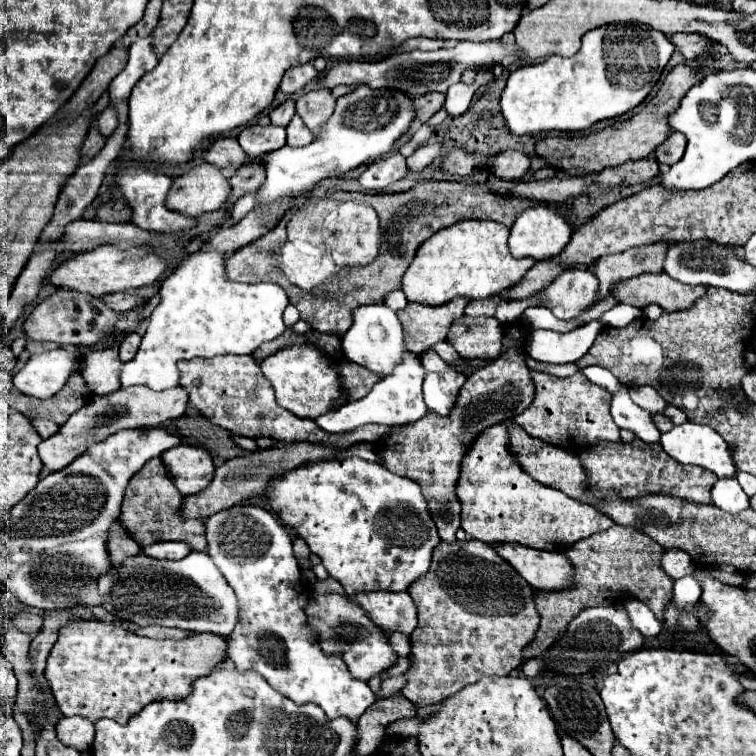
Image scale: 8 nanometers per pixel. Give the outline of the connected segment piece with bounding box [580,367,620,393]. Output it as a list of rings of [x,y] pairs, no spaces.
[[[584,367],[580,369],[592,383],[596,385],[602,385],[604,389],[608,389],[610,393],[614,393],[618,387],[620,387],[620,381],[608,371],[608,369],[602,369],[602,367]]]

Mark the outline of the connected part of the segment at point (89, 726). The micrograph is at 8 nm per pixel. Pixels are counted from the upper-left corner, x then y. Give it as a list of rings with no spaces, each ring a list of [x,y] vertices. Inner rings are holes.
[[[62,717],[56,725],[56,733],[64,745],[84,753],[94,741],[94,723],[84,717]]]

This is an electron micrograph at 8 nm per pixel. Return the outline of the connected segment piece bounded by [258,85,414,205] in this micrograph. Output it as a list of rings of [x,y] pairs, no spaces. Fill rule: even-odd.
[[[360,85],[350,95],[338,99],[332,117],[322,129],[322,135],[310,145],[302,149],[284,145],[282,149],[262,155],[260,163],[266,169],[266,181],[262,187],[262,201],[258,201],[258,205],[270,205],[272,201],[288,195],[308,195],[310,189],[324,181],[330,173],[346,173],[364,165],[368,159],[384,155],[408,131],[412,119],[412,99],[404,93],[390,89],[374,91],[366,85]]]

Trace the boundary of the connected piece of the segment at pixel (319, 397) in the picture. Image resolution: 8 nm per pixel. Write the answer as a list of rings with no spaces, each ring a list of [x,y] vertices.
[[[310,343],[304,345],[290,345],[280,349],[278,353],[266,357],[262,363],[264,377],[272,383],[276,391],[276,401],[280,407],[292,411],[298,417],[316,419],[330,411],[332,401],[336,401],[342,393],[340,381],[338,381],[338,367],[340,361],[330,359],[320,349],[316,349]]]

